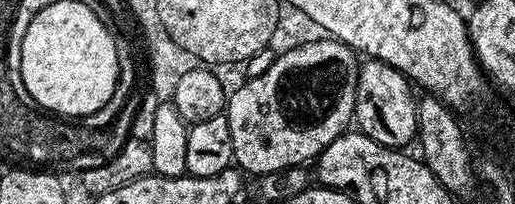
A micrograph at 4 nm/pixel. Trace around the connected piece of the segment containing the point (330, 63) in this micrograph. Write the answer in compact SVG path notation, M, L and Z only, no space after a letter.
M330 37L301 45L297 49L278 52L273 65L261 77L248 79L241 84L237 93L227 97L225 114L229 121L229 133L233 136L234 166L240 172L256 177L283 172L291 167L302 168L318 159L320 153L338 135L342 135L352 122L359 65L356 52L346 47L341 40Z

